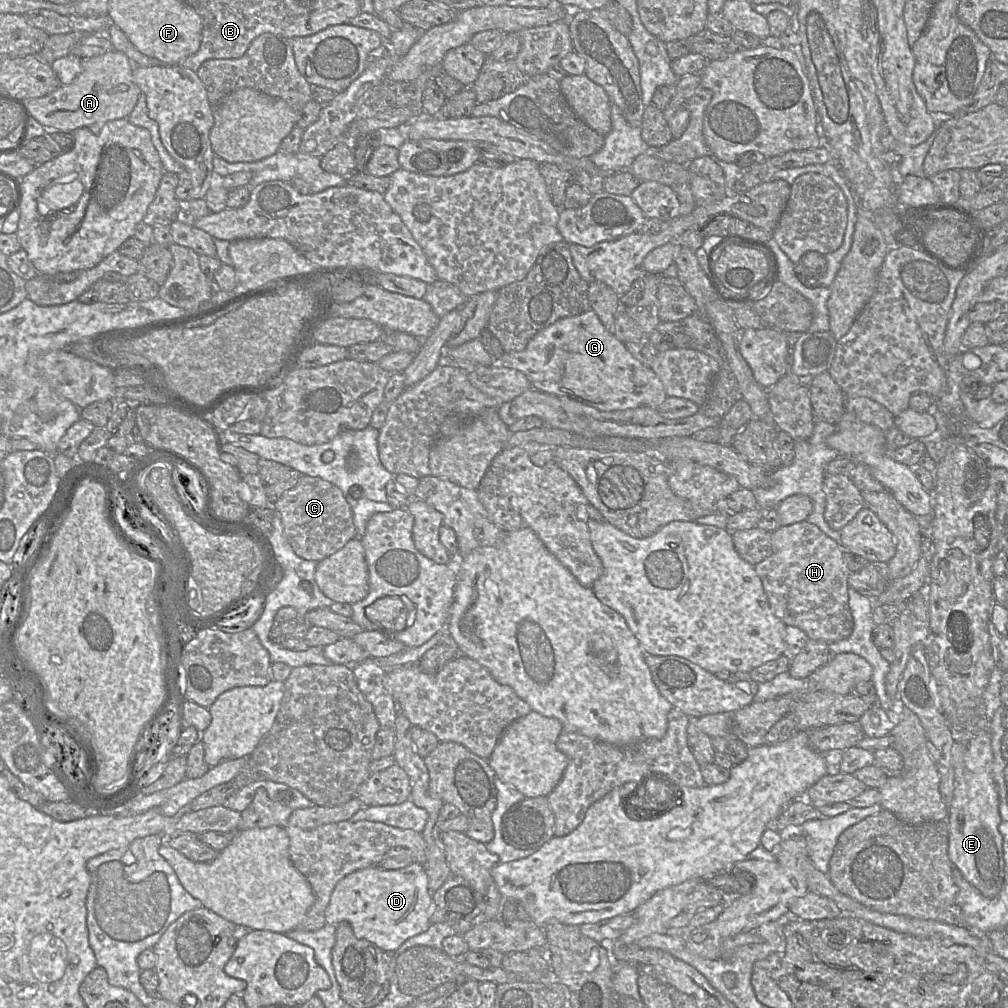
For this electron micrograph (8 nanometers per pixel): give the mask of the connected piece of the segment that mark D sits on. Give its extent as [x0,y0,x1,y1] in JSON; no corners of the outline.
[325,862,433,953]

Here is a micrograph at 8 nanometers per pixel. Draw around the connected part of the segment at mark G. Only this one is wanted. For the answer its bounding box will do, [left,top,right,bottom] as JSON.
[496,309,667,411]

